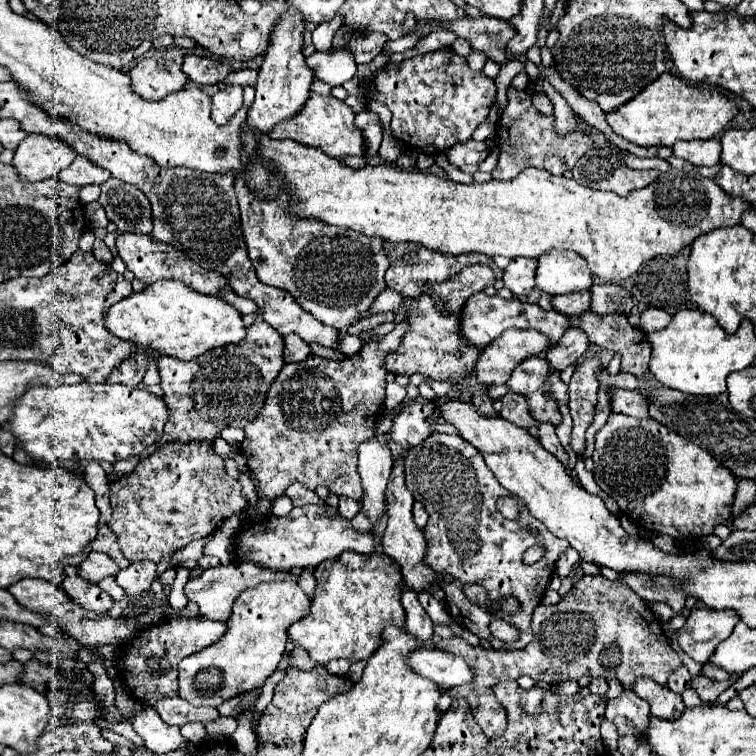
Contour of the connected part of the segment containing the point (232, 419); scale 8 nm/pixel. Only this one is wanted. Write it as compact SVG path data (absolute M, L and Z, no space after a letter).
M258 318L248 328L248 334L244 340L240 340L240 344L216 348L190 362L182 362L172 356L160 356L160 386L164 390L164 400L172 416L164 428L164 436L158 446L172 440L212 442L226 426L244 428L250 420L258 416L272 380L282 370L282 352L282 336L274 332L274 328L270 328L270 324L266 324L262 318Z

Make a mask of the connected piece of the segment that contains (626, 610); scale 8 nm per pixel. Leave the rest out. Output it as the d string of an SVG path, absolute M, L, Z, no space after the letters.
M600 574L598 576L582 576L574 584L574 588L556 606L540 604L534 610L532 630L534 630L534 640L524 650L512 650L512 652L494 650L494 648L480 648L480 646L472 648L466 640L462 640L458 636L454 636L450 640L440 640L436 644L436 648L444 650L444 652L462 656L466 660L466 664L472 668L472 672L474 672L472 684L464 684L460 688L450 688L446 692L450 692L452 698L464 698L468 702L468 706L472 708L474 720L480 724L480 728L484 730L484 734L488 738L502 736L507 728L506 711L492 692L492 686L502 680L518 680L522 674L526 674L526 676L534 678L536 682L544 680L548 684L560 684L564 680L580 680L582 676L592 676L592 678L616 678L626 690L630 690L634 686L634 680L638 680L640 676L648 676L648 678L656 680L660 686L666 686L670 672L674 672L676 668L682 666L680 656L668 644L668 638L664 636L664 630L660 628L660 624L656 624L656 618L650 612L650 608L626 586L620 586L618 582L610 582L608 578L604 578Z

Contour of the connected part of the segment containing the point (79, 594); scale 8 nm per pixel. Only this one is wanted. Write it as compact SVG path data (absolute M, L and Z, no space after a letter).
M76 566L66 568L66 578L64 578L62 590L70 596L70 600L74 600L76 604L80 604L80 606L84 606L86 610L92 610L92 612L104 614L114 604L114 600L102 588L82 580Z

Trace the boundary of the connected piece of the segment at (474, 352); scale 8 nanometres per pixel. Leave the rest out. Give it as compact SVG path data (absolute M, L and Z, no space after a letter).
M474 264L462 268L452 280L444 280L442 284L428 284L424 288L424 296L410 298L406 302L406 320L410 324L408 332L402 336L400 346L386 356L386 370L392 374L424 374L432 380L448 380L460 382L470 376L476 368L476 360L482 348L468 344L460 336L460 308L464 308L468 296L482 292L492 286L496 280L494 270L484 264Z

